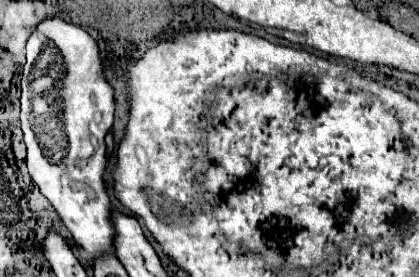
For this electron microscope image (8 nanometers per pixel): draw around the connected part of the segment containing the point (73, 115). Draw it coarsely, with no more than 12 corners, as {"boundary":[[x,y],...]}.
{"boundary":[[64,18],[26,44],[28,170],[76,244],[114,254],[114,96]]}

